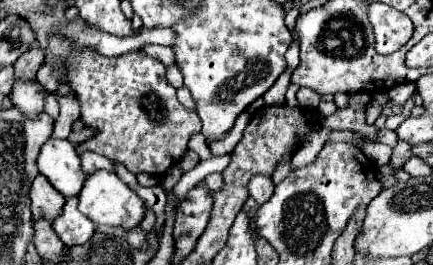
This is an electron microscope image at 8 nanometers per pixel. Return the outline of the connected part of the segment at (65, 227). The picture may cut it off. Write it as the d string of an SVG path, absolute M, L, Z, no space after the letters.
M77 198L65 200L63 214L53 222L53 228L67 248L85 244L95 232L95 224L77 210Z

